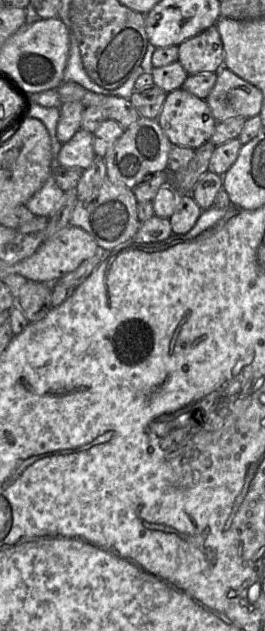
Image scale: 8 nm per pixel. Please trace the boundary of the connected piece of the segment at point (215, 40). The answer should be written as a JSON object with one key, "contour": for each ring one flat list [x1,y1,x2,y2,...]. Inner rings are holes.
{"contour":[[216,25,178,45,177,61,188,75,217,73,224,67,224,49]]}

